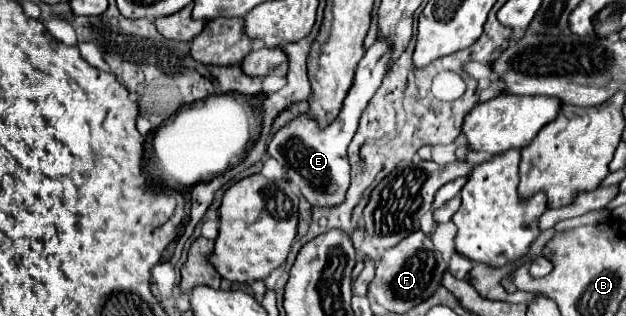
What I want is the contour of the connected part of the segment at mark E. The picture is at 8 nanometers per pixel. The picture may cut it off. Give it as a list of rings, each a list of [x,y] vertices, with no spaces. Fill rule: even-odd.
[[[377,40],[361,58],[353,84],[349,88],[349,96],[345,96],[345,104],[341,104],[341,112],[337,120],[321,128],[317,120],[313,120],[311,112],[303,112],[291,118],[283,128],[279,128],[271,142],[269,154],[287,170],[287,176],[293,184],[297,184],[301,196],[309,200],[311,206],[335,206],[345,198],[345,190],[349,188],[349,162],[347,162],[347,146],[357,130],[359,118],[365,112],[369,98],[381,86],[383,76],[387,74],[391,46],[387,42]]]

